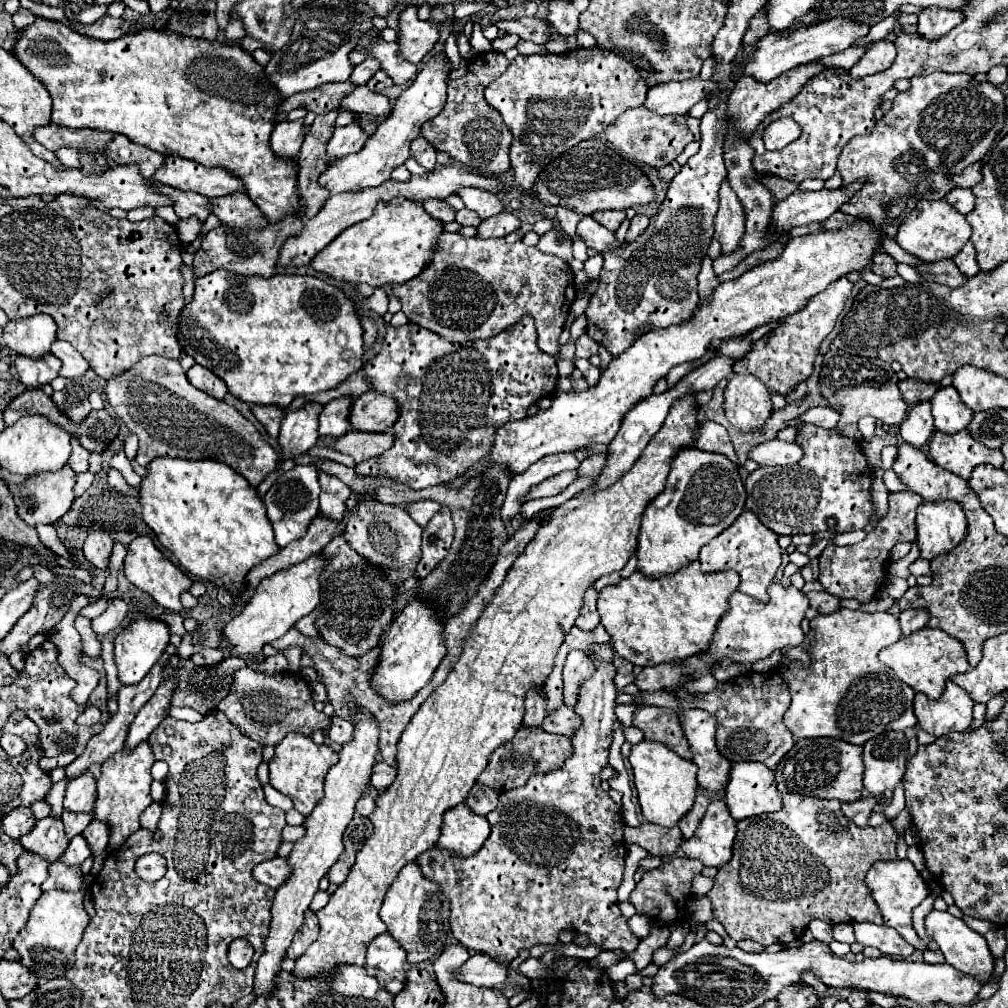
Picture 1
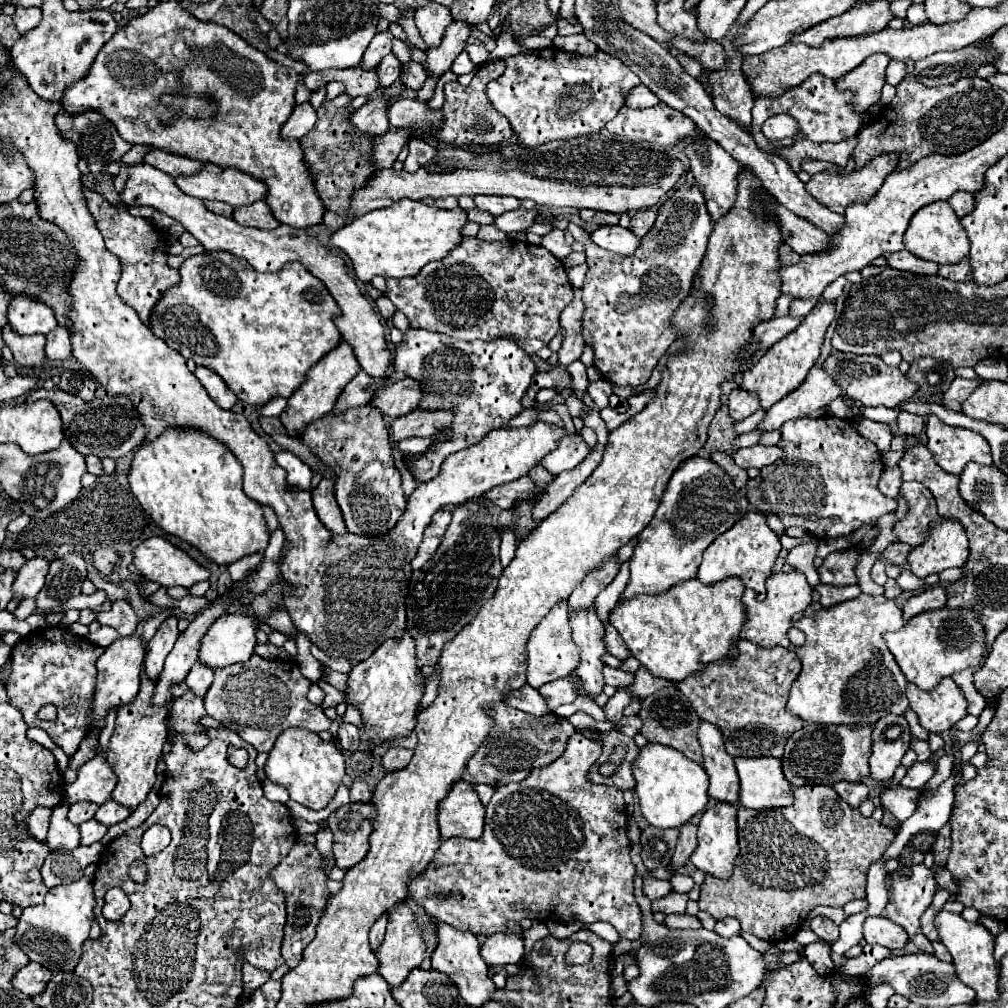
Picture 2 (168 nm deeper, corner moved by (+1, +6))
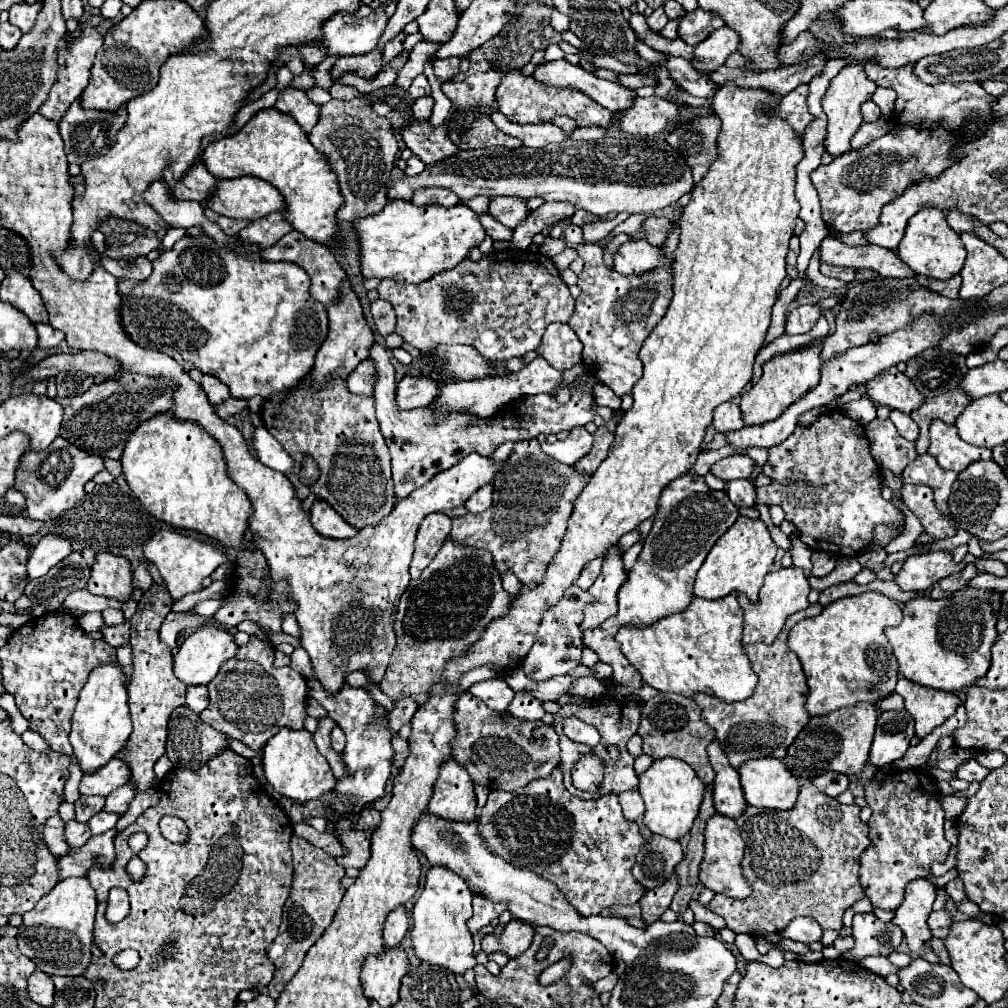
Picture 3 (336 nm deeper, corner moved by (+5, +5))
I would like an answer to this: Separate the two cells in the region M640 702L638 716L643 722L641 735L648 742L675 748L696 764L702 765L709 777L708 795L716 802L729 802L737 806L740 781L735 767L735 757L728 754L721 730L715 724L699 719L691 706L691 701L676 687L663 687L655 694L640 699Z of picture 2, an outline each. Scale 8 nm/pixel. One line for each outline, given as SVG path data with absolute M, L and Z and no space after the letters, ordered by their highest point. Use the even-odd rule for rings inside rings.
M663 687L662 690L655 692L655 694L640 699L640 702L641 707L638 716L643 722L640 731L641 735L648 742L675 748L696 764L703 765L702 748L696 736L700 719L691 706L691 701L676 687Z
M700 719L696 736L702 748L702 767L709 777L708 795L716 802L729 802L737 806L740 781L735 757L728 754L721 730L715 724Z

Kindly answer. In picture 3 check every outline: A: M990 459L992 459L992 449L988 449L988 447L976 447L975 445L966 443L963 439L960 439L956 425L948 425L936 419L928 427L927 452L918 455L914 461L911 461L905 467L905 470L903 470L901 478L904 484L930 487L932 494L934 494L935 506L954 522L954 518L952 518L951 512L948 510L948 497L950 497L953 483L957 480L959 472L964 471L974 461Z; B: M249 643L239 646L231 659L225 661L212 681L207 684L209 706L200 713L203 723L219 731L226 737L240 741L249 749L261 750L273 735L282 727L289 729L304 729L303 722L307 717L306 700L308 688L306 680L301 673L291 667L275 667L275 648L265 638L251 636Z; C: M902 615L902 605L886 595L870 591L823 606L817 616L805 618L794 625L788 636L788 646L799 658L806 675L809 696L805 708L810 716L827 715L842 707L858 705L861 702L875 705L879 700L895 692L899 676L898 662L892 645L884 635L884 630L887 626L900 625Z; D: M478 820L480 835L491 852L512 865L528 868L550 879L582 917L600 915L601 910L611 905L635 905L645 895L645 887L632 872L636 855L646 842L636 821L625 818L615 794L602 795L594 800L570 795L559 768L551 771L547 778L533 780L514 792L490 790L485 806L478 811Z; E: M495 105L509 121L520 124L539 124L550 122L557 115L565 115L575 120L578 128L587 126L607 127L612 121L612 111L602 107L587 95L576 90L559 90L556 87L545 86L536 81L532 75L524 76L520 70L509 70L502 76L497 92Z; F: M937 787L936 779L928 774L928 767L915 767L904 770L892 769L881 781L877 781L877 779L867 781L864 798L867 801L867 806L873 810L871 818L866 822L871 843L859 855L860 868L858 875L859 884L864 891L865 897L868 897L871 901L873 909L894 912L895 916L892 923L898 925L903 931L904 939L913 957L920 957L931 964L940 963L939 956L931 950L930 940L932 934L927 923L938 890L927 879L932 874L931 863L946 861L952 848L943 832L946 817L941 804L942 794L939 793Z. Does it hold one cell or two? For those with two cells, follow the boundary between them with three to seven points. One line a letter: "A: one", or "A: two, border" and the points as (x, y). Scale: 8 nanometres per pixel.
A: two, border (927, 452), (942, 468), (953, 470), (957, 474)
B: one
C: one
D: one
E: one
F: two, border (926, 879), (915, 878), (911, 881), (905, 887), (902, 902), (893, 911)

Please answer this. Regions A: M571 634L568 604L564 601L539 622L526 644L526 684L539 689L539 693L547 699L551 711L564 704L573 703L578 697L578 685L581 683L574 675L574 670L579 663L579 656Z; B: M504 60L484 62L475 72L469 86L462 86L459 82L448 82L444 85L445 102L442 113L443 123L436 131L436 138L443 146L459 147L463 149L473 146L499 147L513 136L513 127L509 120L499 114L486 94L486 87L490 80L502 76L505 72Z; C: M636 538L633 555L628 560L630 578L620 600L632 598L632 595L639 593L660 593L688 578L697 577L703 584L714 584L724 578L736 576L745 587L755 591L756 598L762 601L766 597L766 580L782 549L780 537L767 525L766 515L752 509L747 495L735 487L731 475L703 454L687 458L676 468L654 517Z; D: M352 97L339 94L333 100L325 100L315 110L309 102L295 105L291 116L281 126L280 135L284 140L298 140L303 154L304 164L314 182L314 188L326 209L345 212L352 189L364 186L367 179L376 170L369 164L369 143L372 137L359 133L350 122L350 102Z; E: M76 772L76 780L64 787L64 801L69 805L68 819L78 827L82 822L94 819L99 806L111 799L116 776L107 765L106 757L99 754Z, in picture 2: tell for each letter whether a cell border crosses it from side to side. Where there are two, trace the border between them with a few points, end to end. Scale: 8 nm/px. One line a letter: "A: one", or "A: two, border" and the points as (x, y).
A: two, border (573, 673), (571, 672), (547, 681), (538, 688)
B: one
C: two, border (751, 508), (702, 551), (696, 576)
D: two, border (316, 110), (314, 123), (298, 140)
E: two, border (69, 806), (78, 801), (85, 800), (91, 801), (98, 806)

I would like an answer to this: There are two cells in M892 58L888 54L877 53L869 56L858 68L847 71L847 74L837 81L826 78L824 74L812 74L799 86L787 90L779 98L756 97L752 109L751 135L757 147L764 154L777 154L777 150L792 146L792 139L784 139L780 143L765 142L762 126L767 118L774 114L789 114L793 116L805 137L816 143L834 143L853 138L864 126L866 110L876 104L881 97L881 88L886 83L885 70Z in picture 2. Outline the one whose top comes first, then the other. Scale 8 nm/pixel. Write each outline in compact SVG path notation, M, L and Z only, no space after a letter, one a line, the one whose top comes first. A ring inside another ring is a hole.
M873 54L858 68L847 71L847 74L837 79L838 90L851 90L855 93L855 109L866 114L866 110L880 100L881 88L886 83L885 70L891 59L888 54Z
M812 74L799 86L787 90L779 98L756 97L752 109L751 135L757 147L763 150L764 154L777 154L777 150L792 146L792 139L784 139L780 143L765 142L762 134L762 126L767 118L774 114L789 114L793 116L805 137L816 143L834 143L840 140L853 138L858 134L858 130L864 126L865 114L855 109L855 93L851 90L838 90L836 81L826 78L824 74Z

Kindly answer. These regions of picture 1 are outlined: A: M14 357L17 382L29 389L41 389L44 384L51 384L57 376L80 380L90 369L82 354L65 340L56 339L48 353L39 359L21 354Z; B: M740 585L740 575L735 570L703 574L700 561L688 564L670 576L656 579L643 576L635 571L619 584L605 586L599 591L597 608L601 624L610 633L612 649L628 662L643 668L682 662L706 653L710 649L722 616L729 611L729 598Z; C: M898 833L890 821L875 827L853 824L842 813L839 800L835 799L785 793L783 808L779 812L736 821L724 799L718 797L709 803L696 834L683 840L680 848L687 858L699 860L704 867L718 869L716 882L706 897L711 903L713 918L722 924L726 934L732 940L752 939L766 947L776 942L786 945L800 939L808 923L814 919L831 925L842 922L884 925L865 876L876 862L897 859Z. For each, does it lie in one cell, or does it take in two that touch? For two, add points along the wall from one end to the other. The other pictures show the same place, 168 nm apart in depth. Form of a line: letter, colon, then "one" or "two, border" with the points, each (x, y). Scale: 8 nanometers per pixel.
A: two, border (49, 350), (60, 362), (60, 367), (57, 371), (59, 375)
B: one
C: two, border (737, 821), (731, 858), (718, 869)

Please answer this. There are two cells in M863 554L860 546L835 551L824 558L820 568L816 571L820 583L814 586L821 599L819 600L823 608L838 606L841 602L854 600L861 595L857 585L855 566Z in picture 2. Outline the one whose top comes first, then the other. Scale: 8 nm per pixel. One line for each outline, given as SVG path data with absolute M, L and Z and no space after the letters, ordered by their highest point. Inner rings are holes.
M856 546L848 550L835 551L826 556L820 568L816 571L820 583L837 587L857 584L858 578L855 575L855 566L857 566L861 554L863 554L862 547Z
M819 583L814 586L821 599L819 600L823 608L832 608L838 606L841 602L854 600L861 595L860 588L857 584L844 587L831 586L830 584Z

